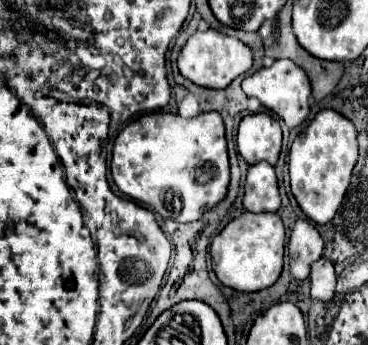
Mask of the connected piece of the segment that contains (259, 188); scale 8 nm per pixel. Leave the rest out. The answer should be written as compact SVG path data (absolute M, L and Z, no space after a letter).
M257 162L249 166L245 178L243 206L249 212L277 212L281 206L277 176L271 164Z

